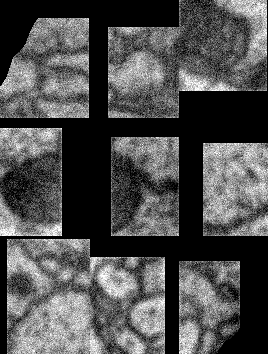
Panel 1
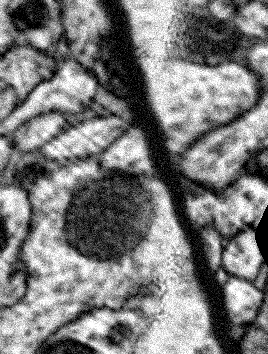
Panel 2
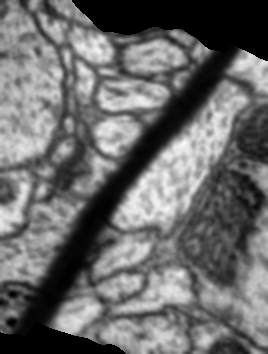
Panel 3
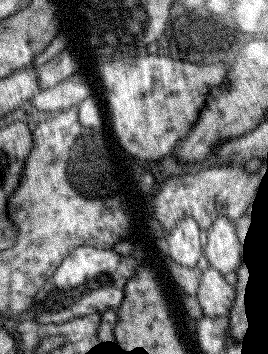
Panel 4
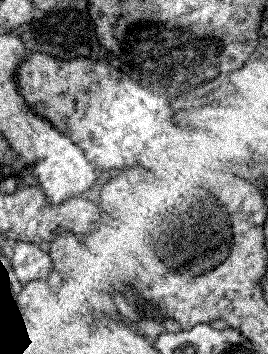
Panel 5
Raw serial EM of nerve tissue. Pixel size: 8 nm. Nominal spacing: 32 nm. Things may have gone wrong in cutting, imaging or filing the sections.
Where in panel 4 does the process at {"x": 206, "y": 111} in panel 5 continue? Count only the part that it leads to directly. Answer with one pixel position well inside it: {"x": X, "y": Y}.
{"x": 68, "y": 94}

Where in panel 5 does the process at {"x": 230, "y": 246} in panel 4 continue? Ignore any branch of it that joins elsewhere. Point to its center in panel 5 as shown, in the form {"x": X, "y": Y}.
{"x": 31, "y": 266}

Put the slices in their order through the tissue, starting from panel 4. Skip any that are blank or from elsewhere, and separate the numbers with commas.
4, 1, 3, 2, 5

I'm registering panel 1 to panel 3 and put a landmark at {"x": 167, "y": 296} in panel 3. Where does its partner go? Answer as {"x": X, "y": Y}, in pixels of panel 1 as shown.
{"x": 123, "y": 69}

